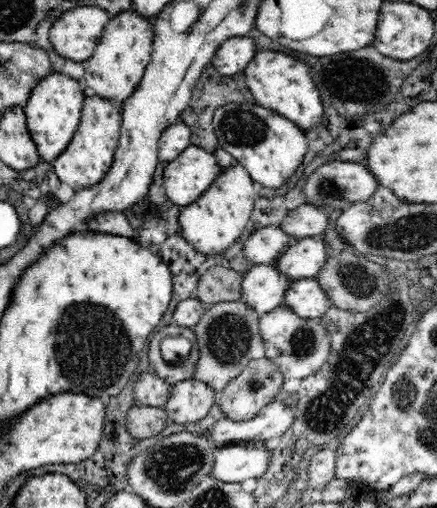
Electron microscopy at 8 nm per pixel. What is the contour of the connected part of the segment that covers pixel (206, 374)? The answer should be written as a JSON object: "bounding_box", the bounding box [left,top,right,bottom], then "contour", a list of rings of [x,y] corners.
{"bounding_box":[192,300,265,394],"contour":[[[243,300],[206,304],[203,316],[192,328],[197,338],[195,346],[199,349],[192,378],[205,382],[219,394],[230,380],[245,370],[249,362],[265,357],[263,337],[259,332],[260,315],[248,308]]]}

